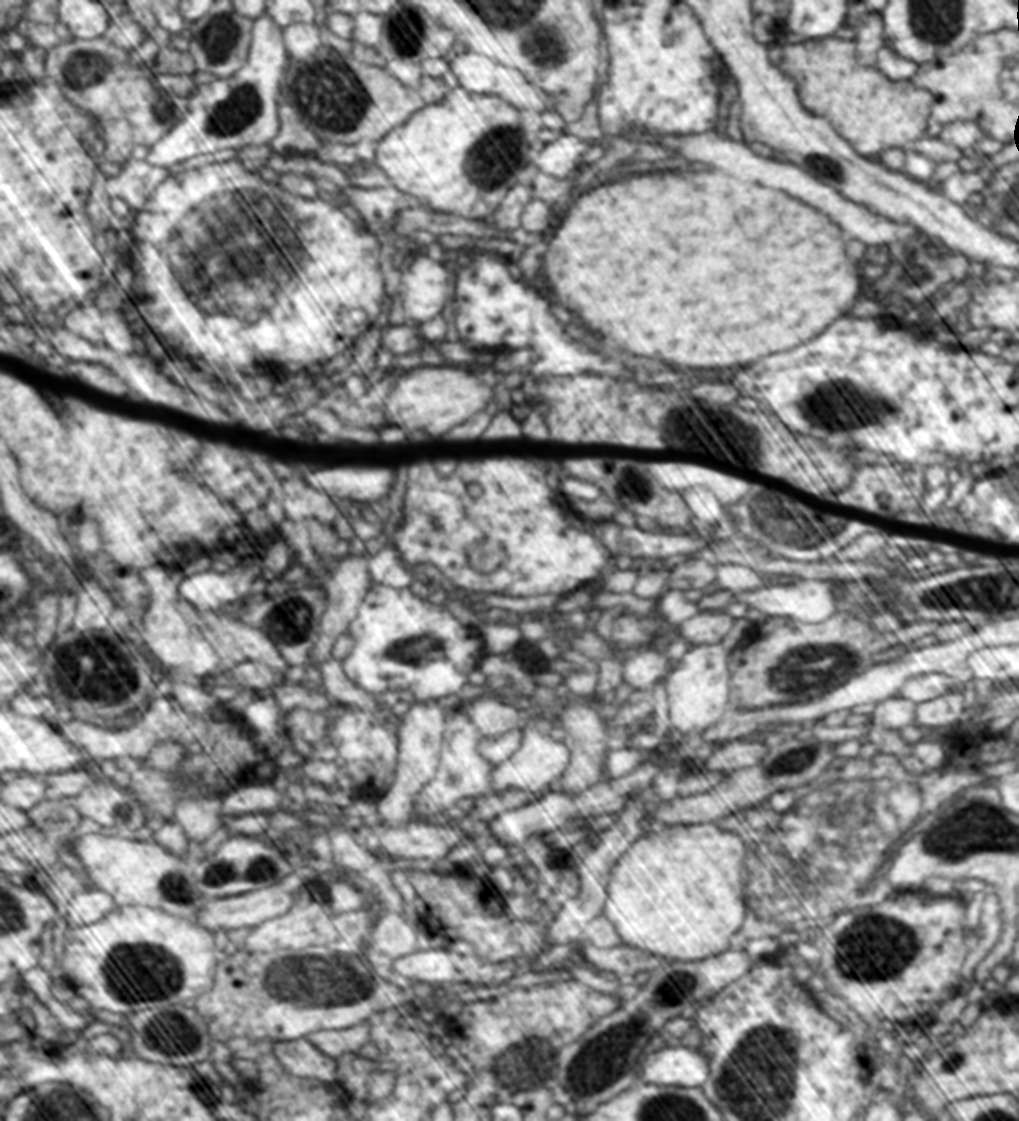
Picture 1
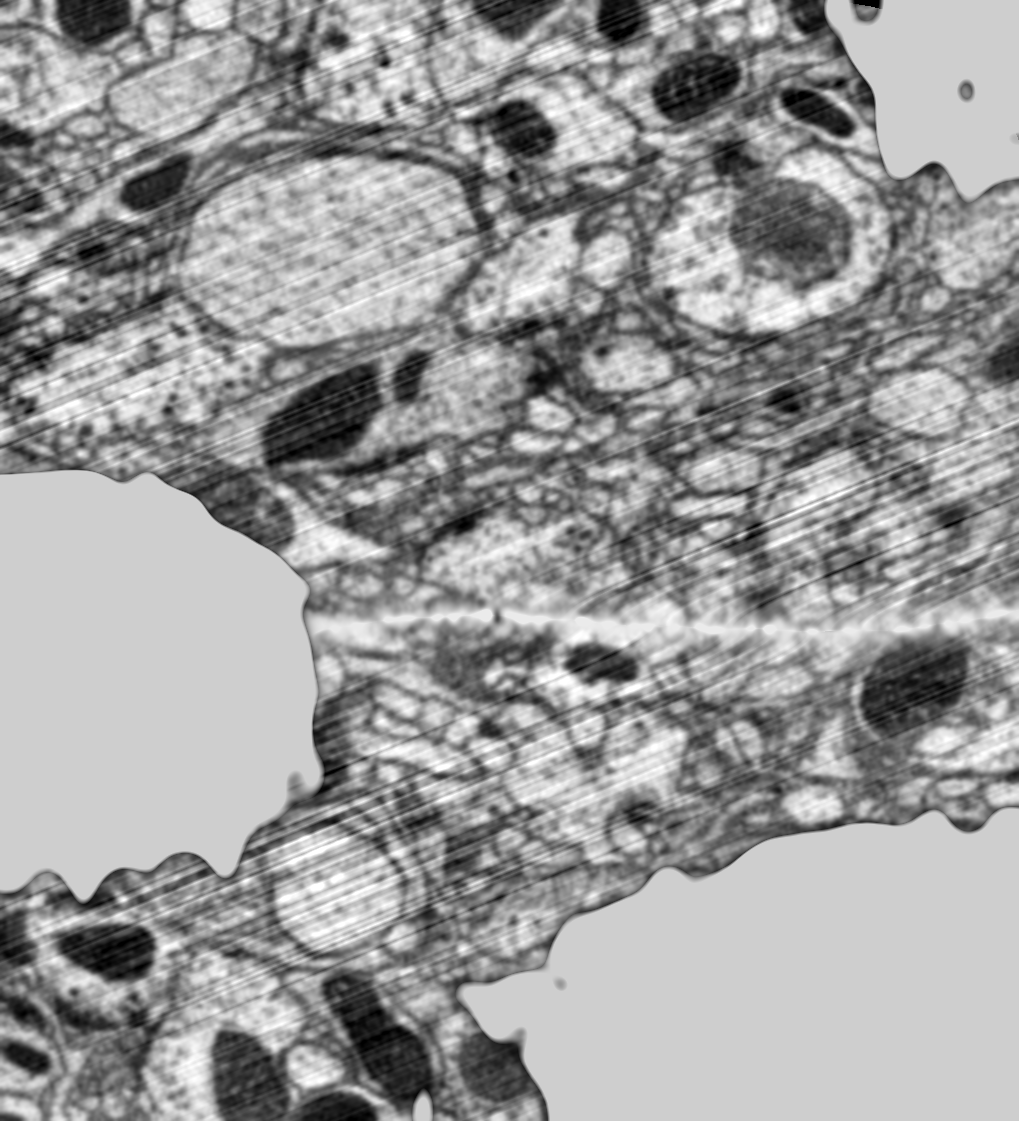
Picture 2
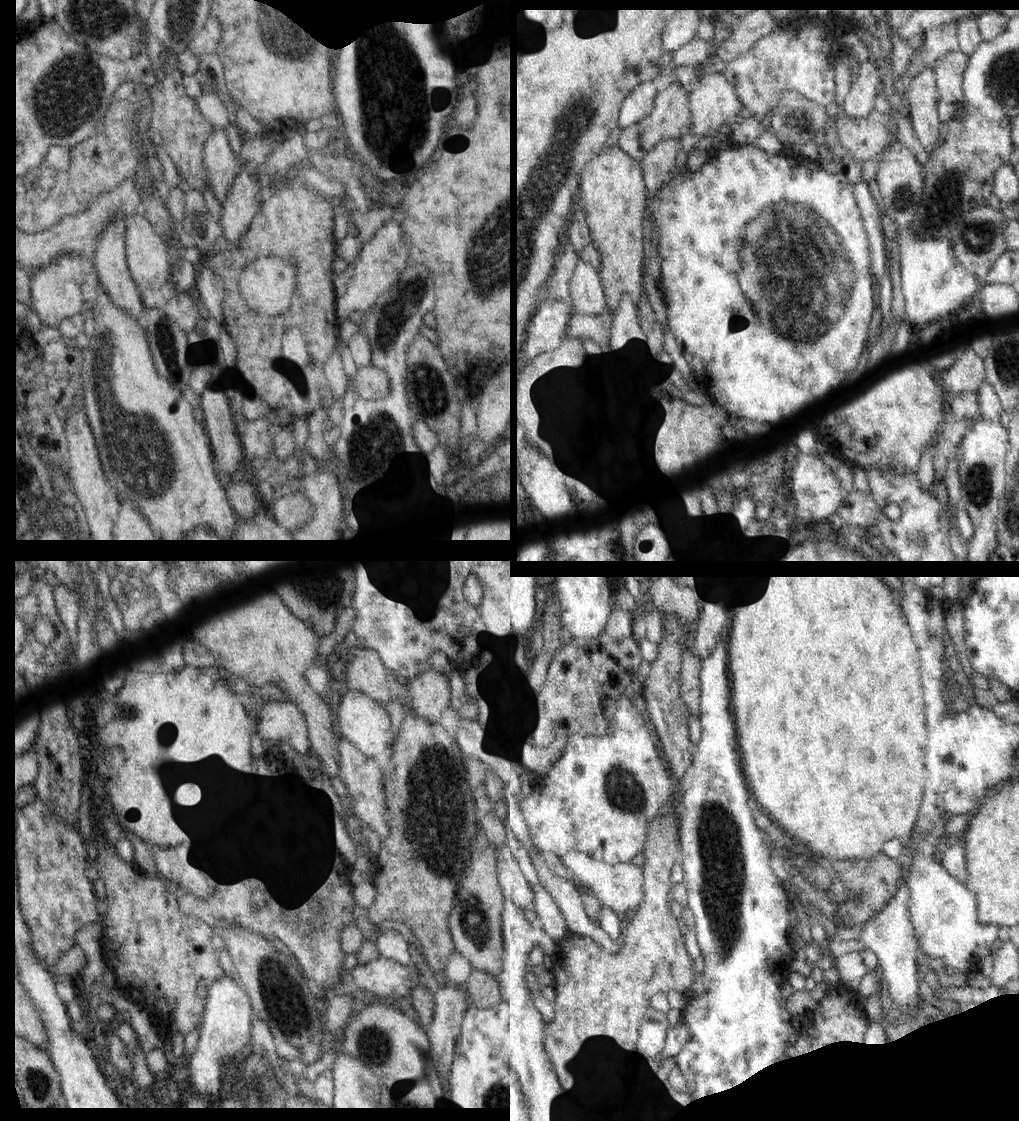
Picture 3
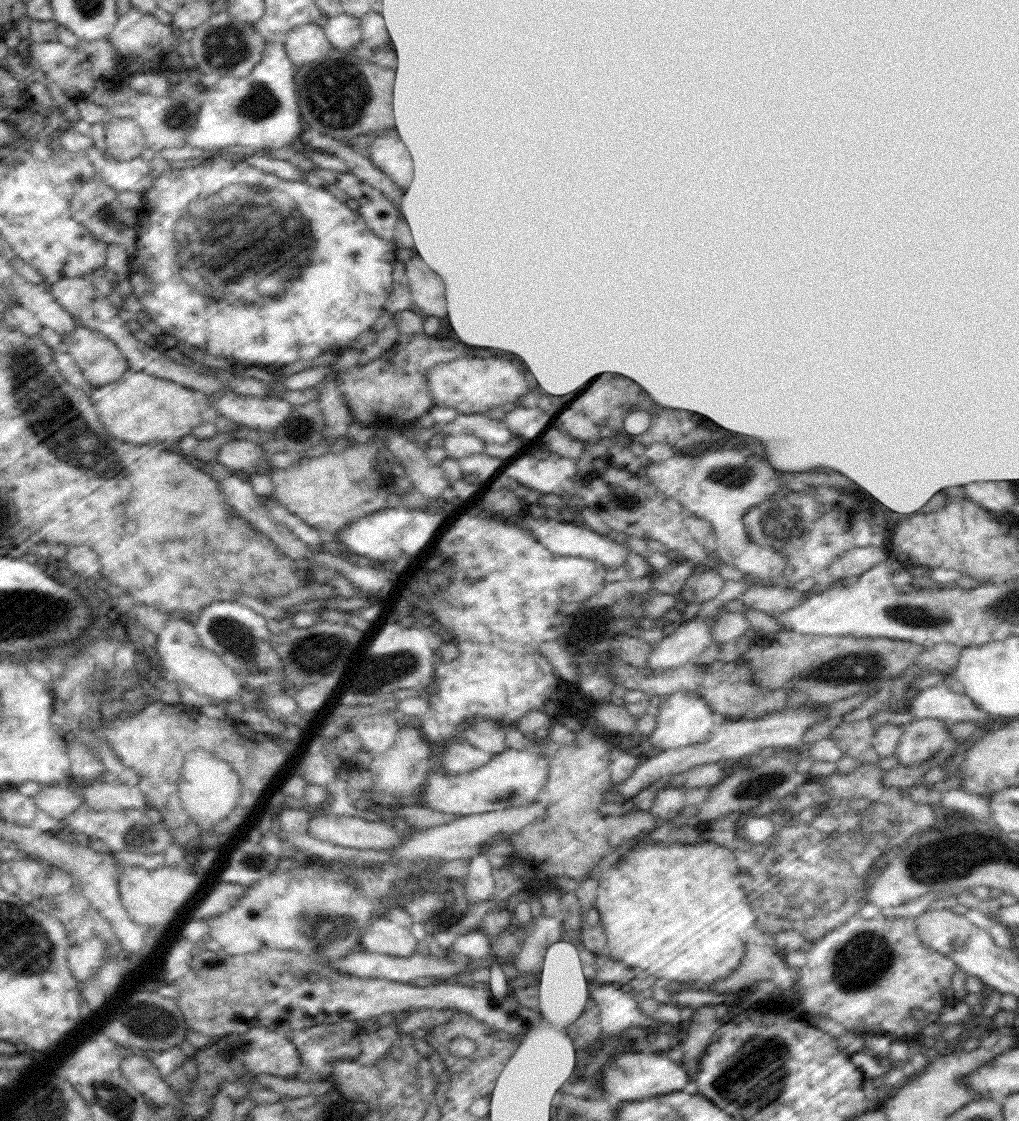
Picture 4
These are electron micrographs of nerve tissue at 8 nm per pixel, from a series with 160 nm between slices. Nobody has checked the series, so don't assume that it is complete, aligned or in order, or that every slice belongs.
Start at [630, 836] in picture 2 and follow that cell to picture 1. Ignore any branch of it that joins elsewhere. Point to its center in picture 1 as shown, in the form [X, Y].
[421, 732]

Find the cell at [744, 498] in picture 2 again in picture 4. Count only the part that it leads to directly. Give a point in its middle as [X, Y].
[394, 533]

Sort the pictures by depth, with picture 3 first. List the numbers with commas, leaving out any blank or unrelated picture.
3, 4, 1, 2

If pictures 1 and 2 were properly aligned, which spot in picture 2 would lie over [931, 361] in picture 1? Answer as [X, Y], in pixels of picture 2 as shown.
[97, 352]

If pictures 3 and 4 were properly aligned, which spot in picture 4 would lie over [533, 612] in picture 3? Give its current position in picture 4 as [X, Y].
[568, 531]

